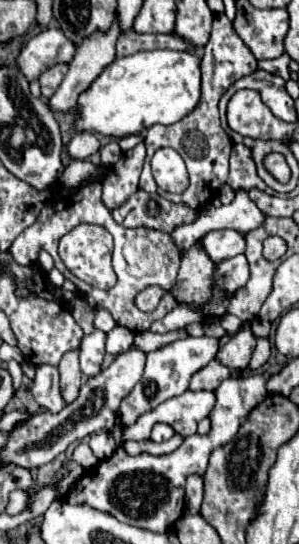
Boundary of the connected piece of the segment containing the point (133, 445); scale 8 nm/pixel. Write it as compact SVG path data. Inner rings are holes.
M173 435L169 441L155 443L155 441L125 441L123 449L127 455L167 455L175 449L179 449L183 443L181 435Z

